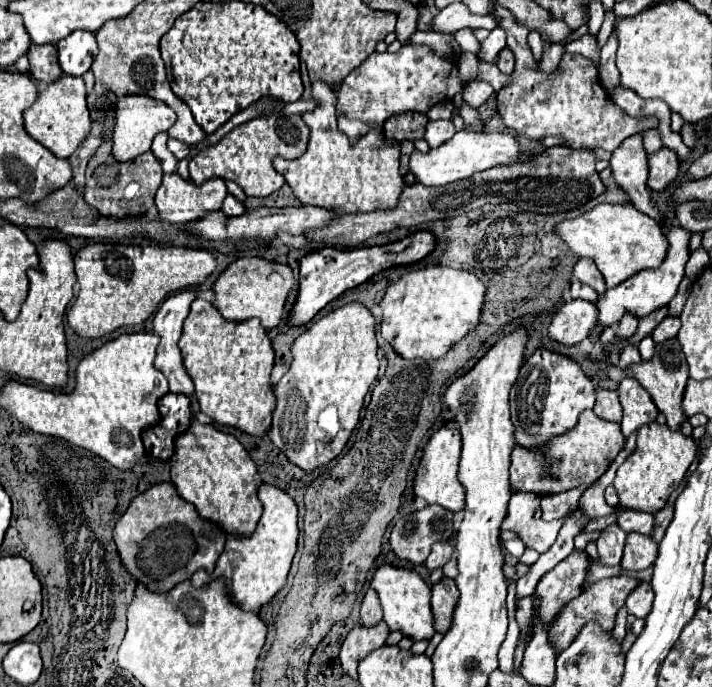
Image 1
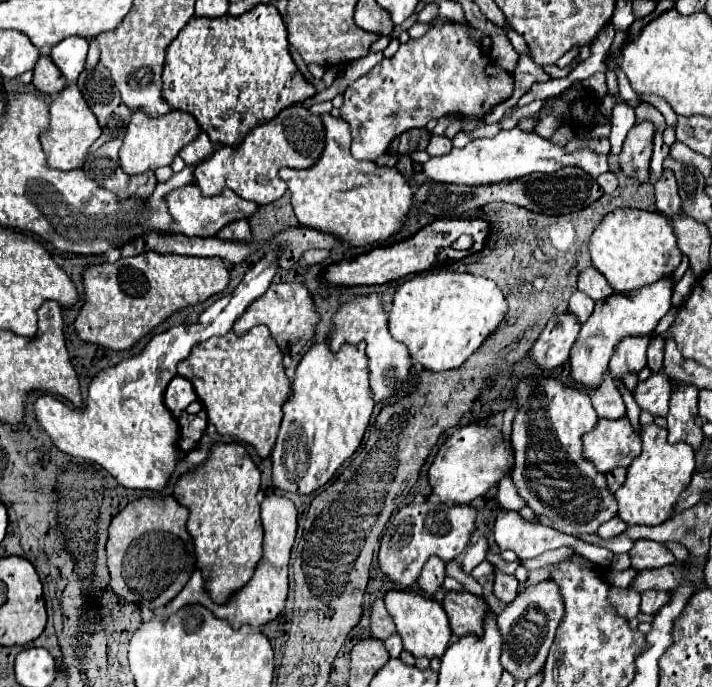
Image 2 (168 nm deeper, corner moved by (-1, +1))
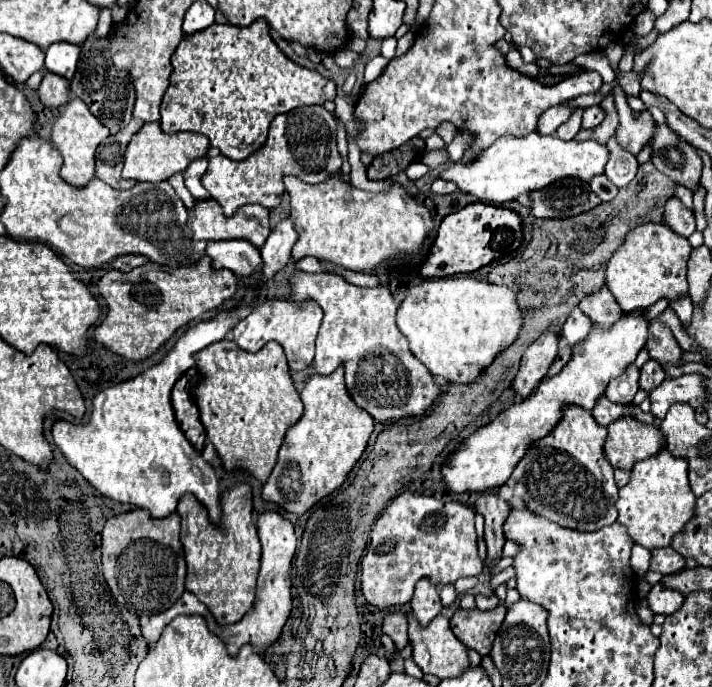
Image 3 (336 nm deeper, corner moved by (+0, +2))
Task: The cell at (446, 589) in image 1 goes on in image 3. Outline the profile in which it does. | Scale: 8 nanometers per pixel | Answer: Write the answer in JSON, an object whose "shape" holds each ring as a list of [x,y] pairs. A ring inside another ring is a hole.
{"shape":[[[499,605],[491,611],[461,609],[451,619],[451,631],[469,649],[477,651],[479,655],[489,655],[491,643],[495,641],[495,635],[505,619],[505,613],[507,613],[507,609],[503,605]]]}

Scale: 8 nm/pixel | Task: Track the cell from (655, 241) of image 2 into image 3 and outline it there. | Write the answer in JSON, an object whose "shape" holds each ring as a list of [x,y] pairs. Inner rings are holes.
{"shape":[[[665,223],[635,227],[607,265],[607,287],[615,295],[619,307],[625,313],[631,313],[655,305],[659,299],[667,299],[669,303],[681,299],[687,293],[687,259],[691,249],[689,241],[675,235]]]}

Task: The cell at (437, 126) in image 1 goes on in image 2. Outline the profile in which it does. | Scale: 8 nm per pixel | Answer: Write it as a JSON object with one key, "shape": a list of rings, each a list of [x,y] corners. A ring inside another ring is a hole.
{"shape":[[[432,134],[426,152],[430,156],[444,156],[444,154],[448,154],[448,150],[452,150],[452,140],[448,140],[448,136],[444,136],[444,134],[442,136]]]}

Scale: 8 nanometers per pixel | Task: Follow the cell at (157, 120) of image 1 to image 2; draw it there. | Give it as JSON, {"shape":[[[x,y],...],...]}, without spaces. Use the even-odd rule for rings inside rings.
{"shape":[[[134,110],[126,136],[124,136],[124,142],[122,142],[122,148],[120,148],[120,166],[126,174],[140,174],[146,170],[156,170],[158,166],[172,164],[174,154],[184,144],[188,144],[198,134],[198,130],[200,130],[200,126],[196,124],[196,120],[184,112],[170,110],[164,116],[152,118],[146,112]]]}

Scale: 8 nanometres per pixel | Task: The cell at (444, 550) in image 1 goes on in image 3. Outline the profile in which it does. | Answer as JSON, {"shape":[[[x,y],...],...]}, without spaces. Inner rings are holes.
{"shape":[[[421,579],[411,599],[411,613],[419,621],[419,625],[431,623],[431,619],[435,619],[441,613],[439,587],[429,583],[427,579]]]}

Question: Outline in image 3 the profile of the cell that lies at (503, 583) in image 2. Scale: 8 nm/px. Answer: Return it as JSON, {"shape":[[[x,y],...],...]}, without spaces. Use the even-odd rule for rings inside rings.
{"shape":[[[481,495],[475,501],[475,511],[485,517],[485,543],[487,543],[487,559],[489,569],[499,561],[505,537],[503,537],[503,521],[507,519],[511,505],[503,501],[499,495]]]}

